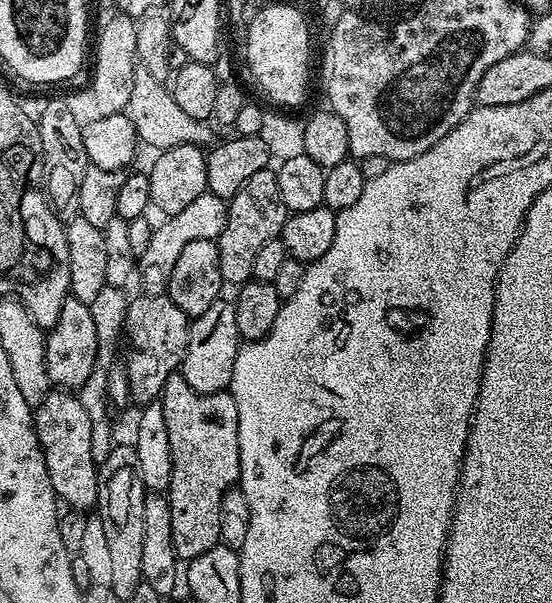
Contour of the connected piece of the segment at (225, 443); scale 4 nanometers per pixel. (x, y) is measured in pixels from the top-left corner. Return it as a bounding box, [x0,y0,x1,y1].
[161,375,239,563]

